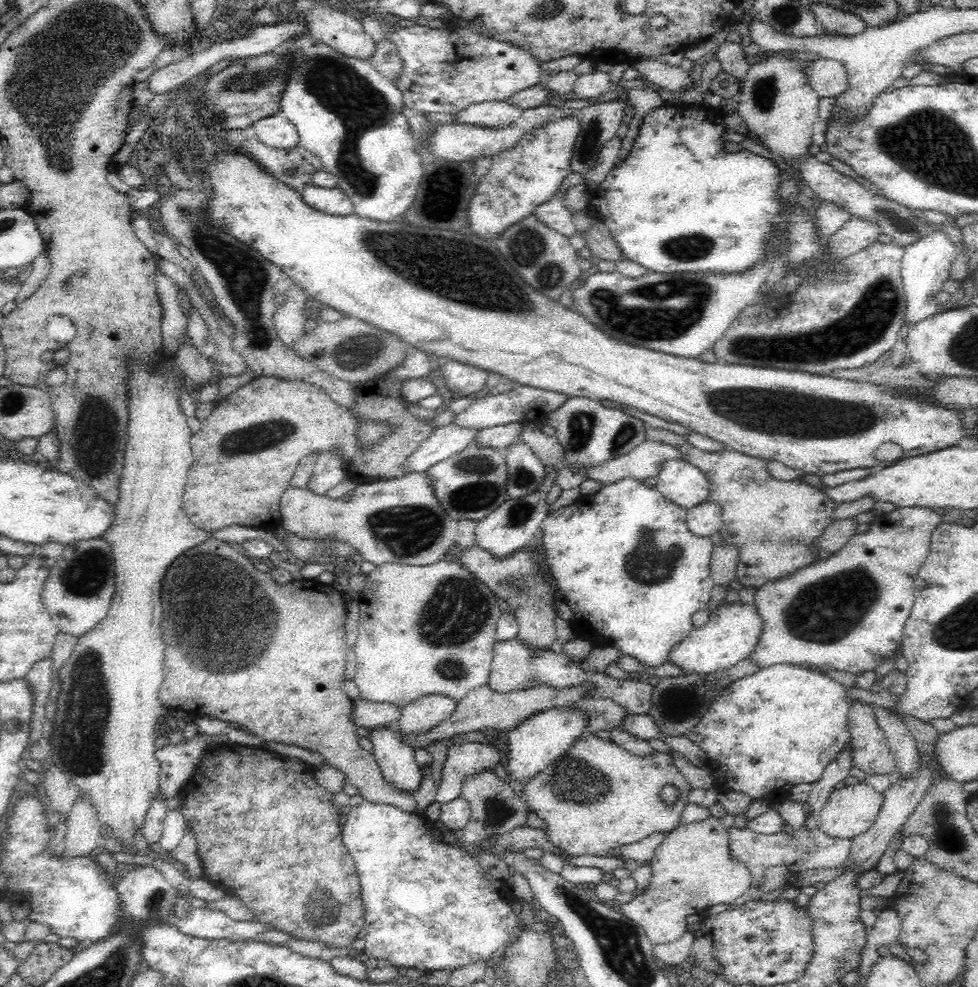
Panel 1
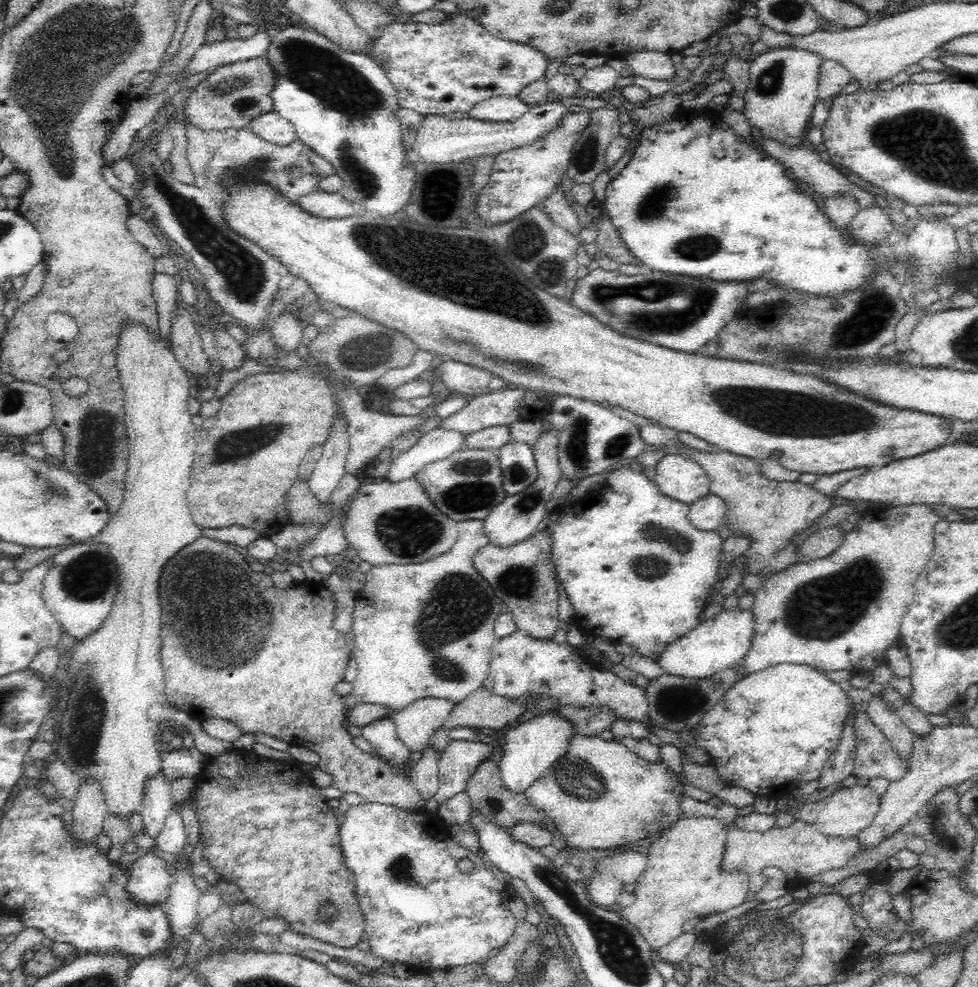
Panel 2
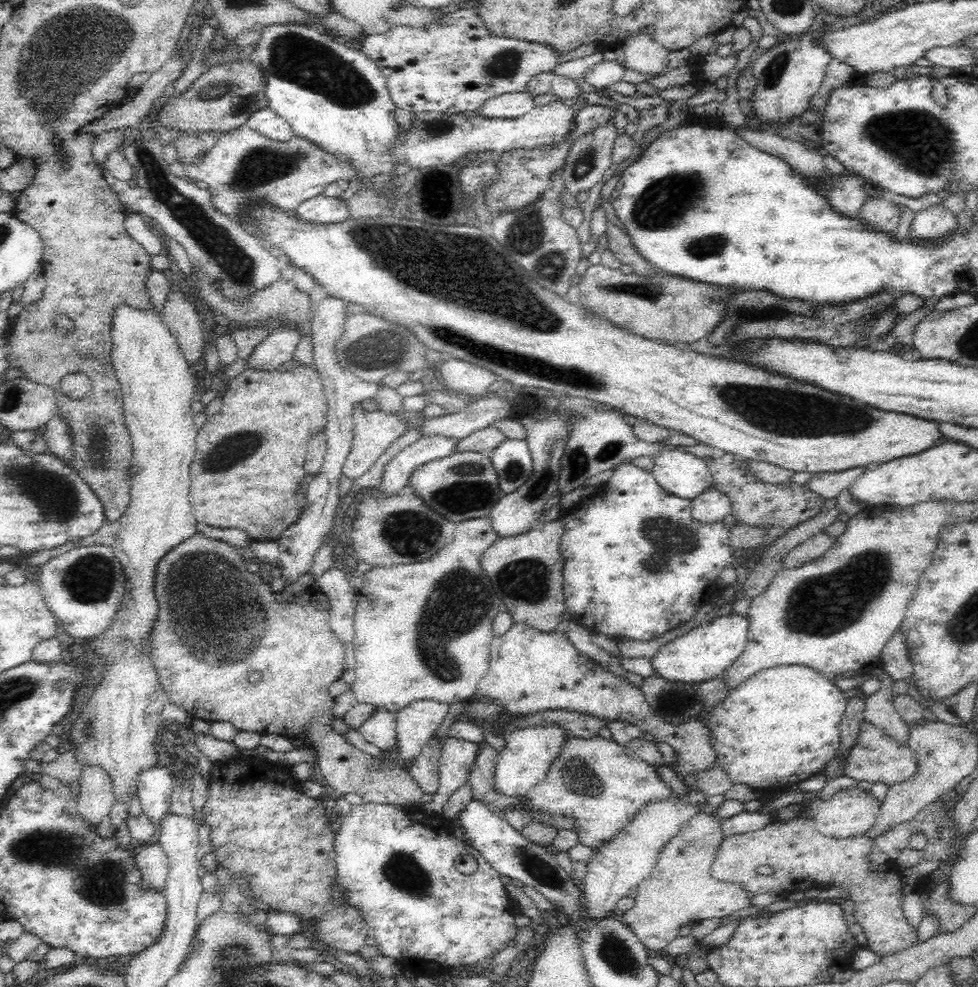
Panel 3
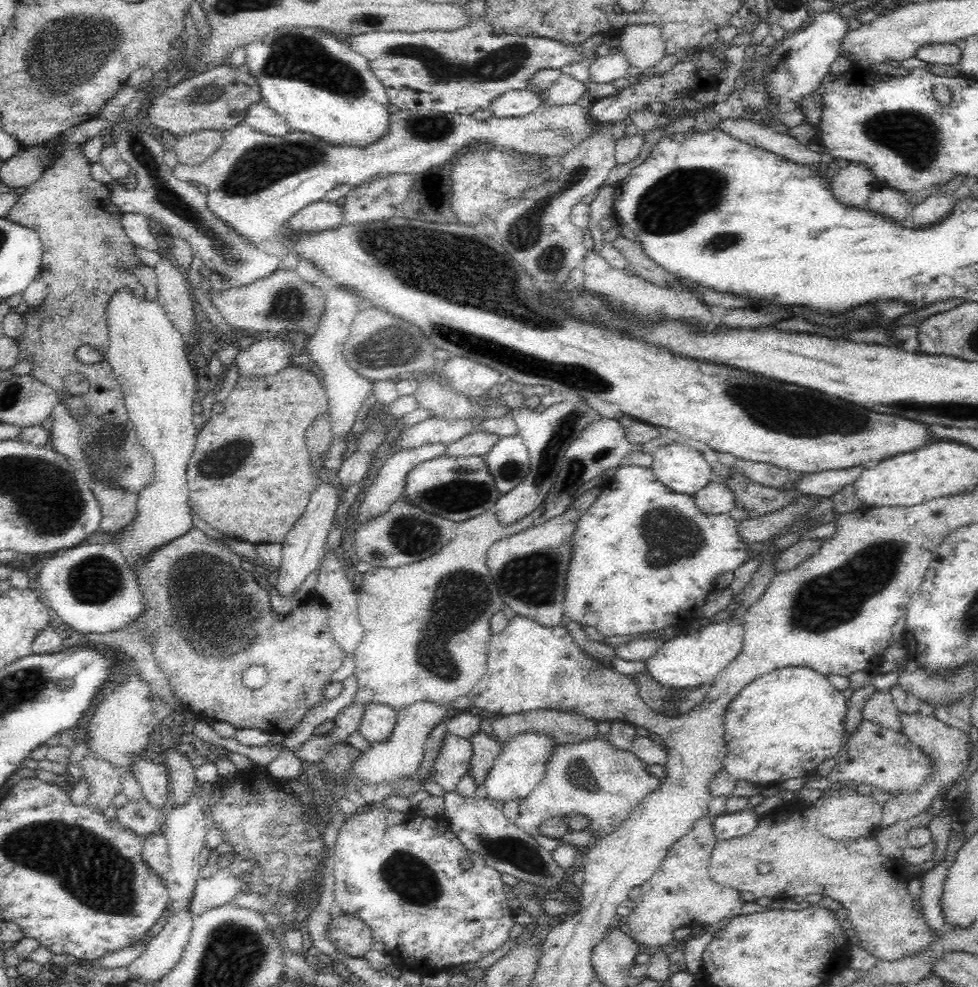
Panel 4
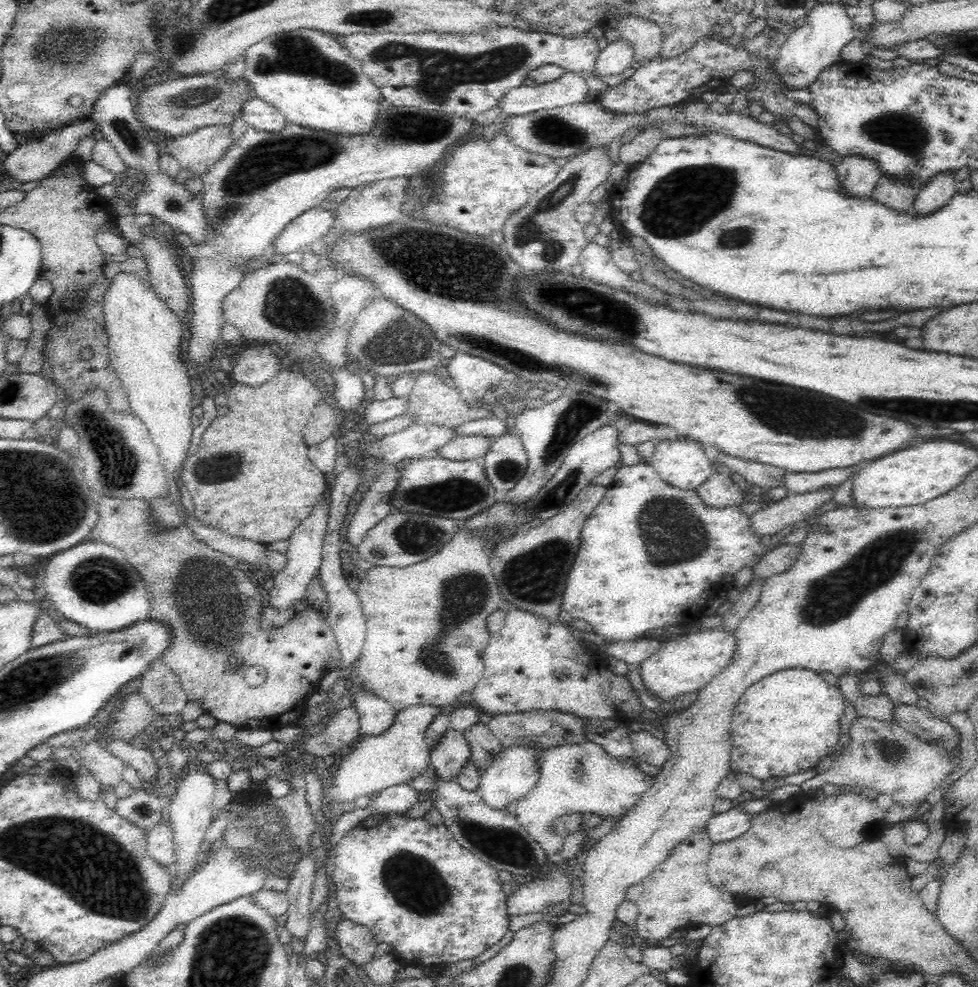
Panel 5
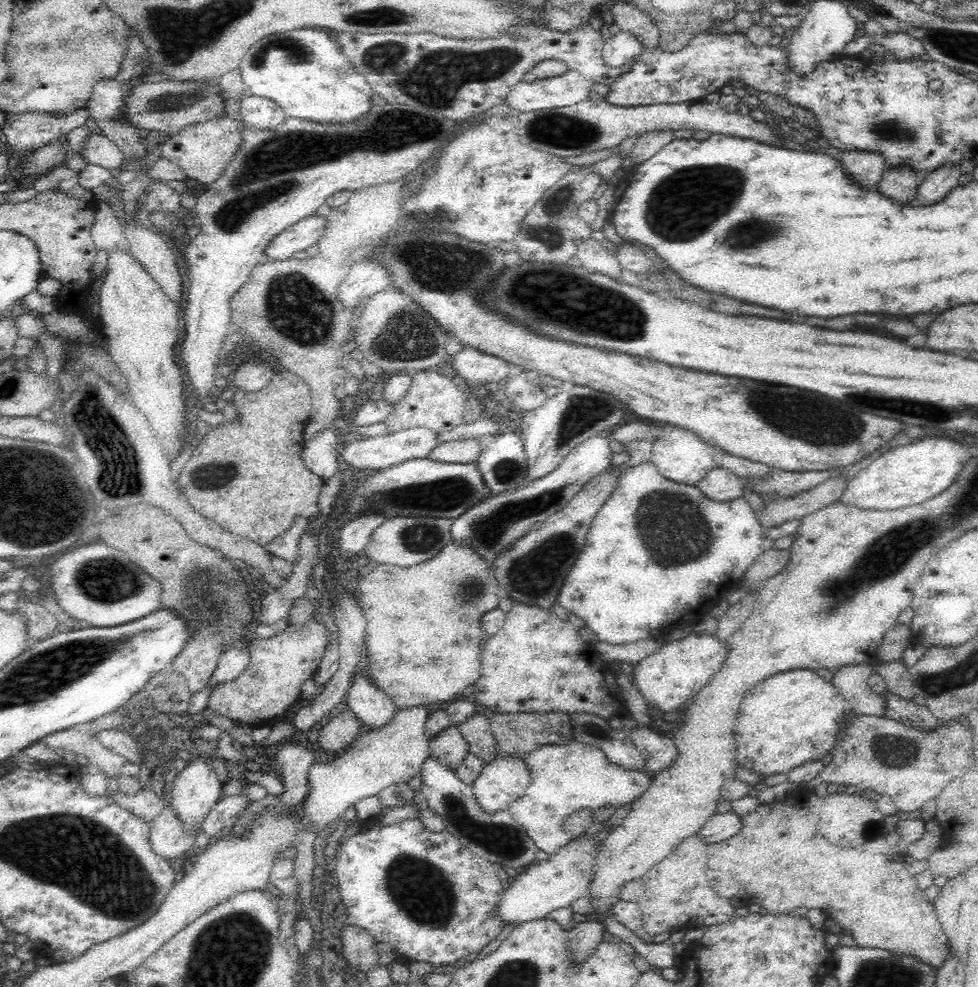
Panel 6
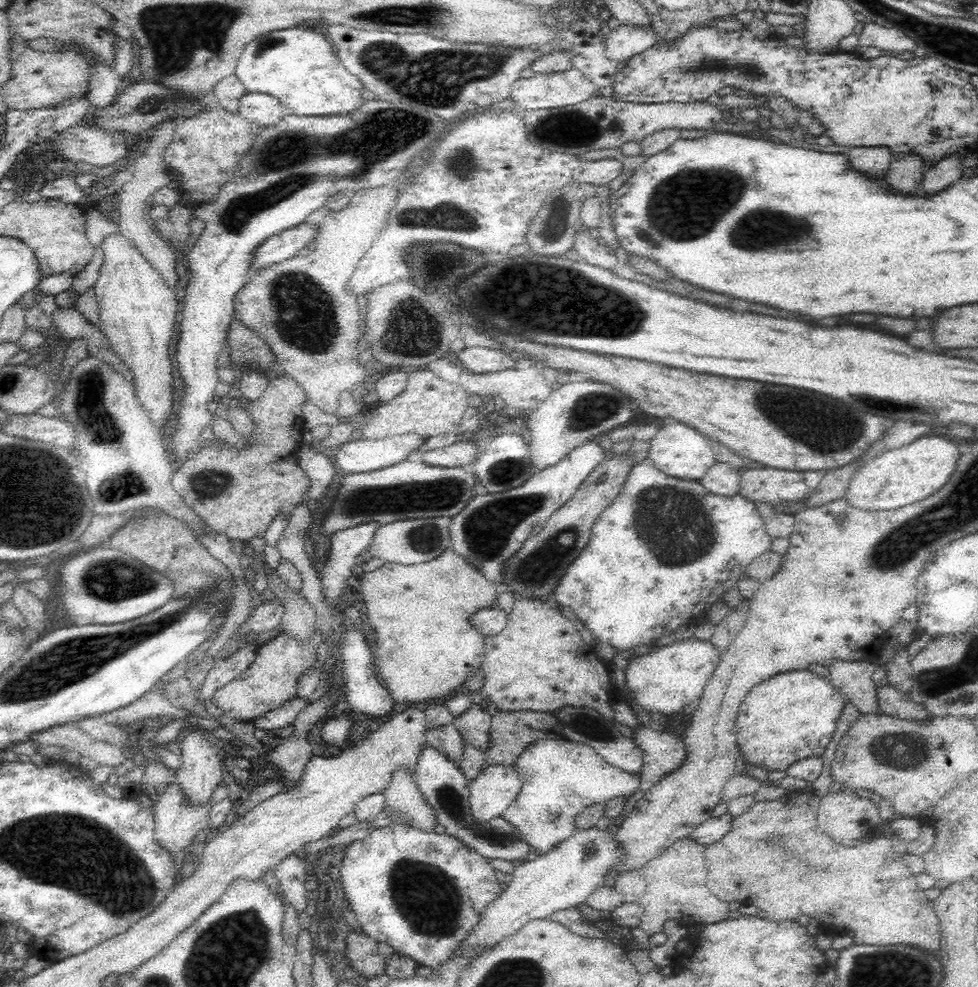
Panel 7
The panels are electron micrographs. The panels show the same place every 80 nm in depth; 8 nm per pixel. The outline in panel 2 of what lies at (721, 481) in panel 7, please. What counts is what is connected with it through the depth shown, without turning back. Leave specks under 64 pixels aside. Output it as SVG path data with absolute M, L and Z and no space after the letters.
M715 494L706 496L689 504L689 520L698 530L714 531L725 522L727 504Z

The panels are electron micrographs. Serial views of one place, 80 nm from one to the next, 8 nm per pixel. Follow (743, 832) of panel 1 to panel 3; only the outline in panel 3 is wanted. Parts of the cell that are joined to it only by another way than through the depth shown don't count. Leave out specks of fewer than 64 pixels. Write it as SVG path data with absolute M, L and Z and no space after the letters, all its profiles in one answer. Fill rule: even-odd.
M772 815L772 821L756 832L724 837L712 860L712 878L742 885L755 895L782 892L786 896L811 888L836 887L844 893L842 897L854 902L850 921L862 927L860 943L876 956L893 955L920 942L918 926L910 924L902 910L902 869L895 862L876 864L869 859L875 839L866 835L843 839L824 836L816 829L815 816L796 817L786 822L777 819ZM762 864L771 866L772 874L756 873L756 868Z

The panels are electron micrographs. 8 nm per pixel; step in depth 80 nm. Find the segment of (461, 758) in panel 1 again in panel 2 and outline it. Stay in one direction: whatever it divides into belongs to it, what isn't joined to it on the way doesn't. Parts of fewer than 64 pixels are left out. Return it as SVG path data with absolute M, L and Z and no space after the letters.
M450 740L439 756L439 787L434 800L442 805L465 790L468 779L482 760L492 754L488 743Z

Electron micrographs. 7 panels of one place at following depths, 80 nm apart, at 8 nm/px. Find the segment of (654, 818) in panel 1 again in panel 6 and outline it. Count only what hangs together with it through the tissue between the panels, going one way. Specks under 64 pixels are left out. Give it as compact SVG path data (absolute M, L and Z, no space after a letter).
M572 740L564 744L545 743L523 756L530 773L530 786L524 796L507 810L534 841L538 850L554 854L564 847L573 834L565 830L564 821L578 810L598 809L612 804L632 803L651 785L643 771L622 768L606 758L598 747Z

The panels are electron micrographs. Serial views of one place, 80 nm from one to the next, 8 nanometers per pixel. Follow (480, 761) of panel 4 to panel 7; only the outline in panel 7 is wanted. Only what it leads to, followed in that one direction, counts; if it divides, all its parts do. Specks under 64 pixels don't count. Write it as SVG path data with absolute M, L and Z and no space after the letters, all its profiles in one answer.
M471 703L463 713L453 716L452 723L459 730L461 737L468 744L486 750L488 746L488 732L491 726L492 710L488 704Z

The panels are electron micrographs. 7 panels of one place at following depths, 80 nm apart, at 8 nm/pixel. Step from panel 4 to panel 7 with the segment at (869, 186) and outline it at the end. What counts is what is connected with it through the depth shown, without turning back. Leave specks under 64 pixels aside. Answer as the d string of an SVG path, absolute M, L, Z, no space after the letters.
M887 146L851 147L846 155L851 166L872 178L884 178L896 159L895 153Z

